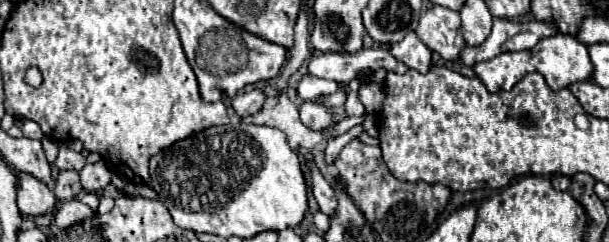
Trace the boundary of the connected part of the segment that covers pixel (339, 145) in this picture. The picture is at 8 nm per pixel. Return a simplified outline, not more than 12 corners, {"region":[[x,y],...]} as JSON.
{"region":[[357,125],[328,141],[325,161],[332,164],[341,149],[363,133]]}

